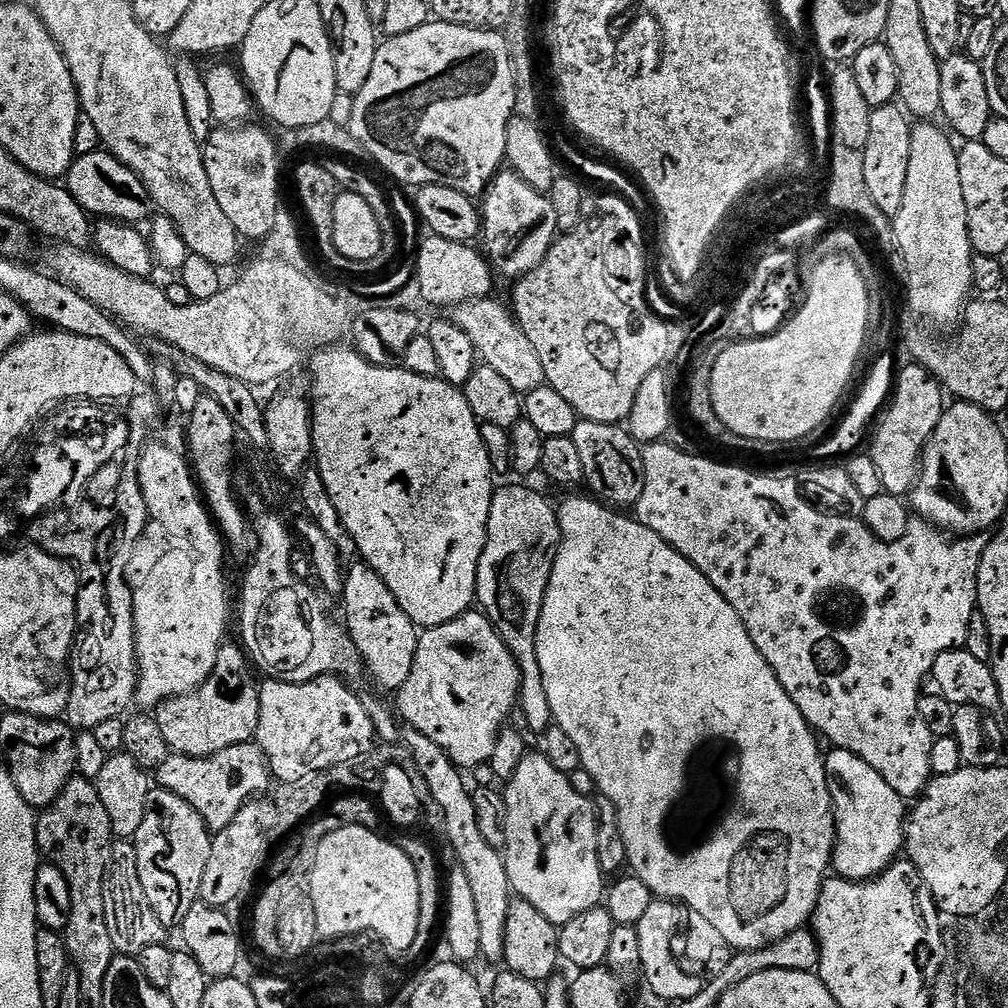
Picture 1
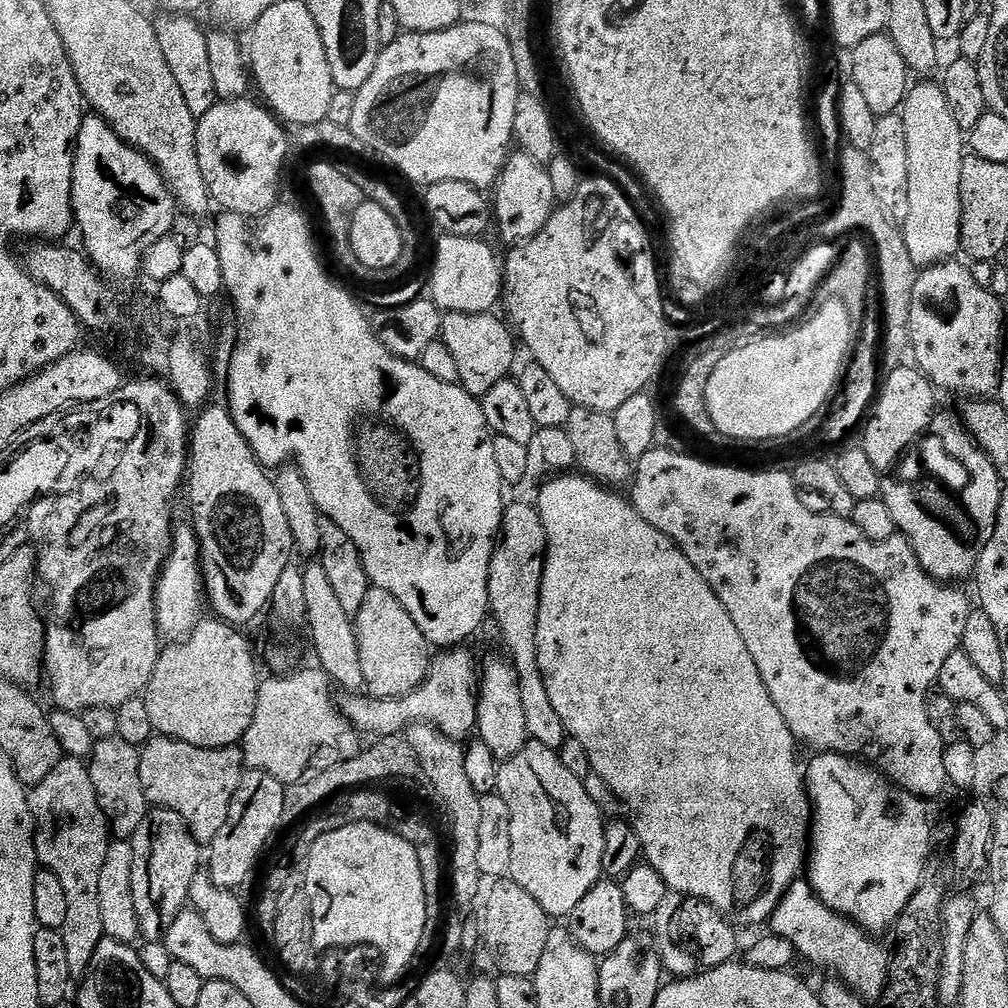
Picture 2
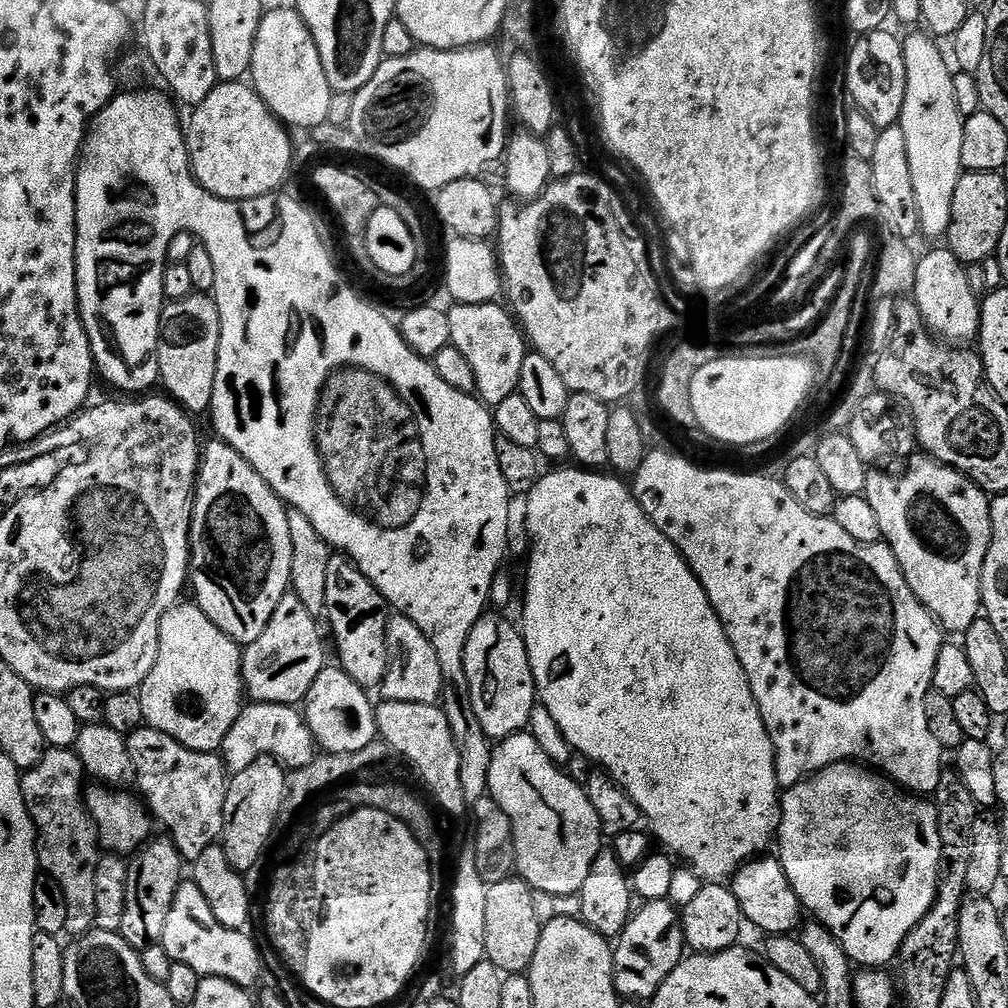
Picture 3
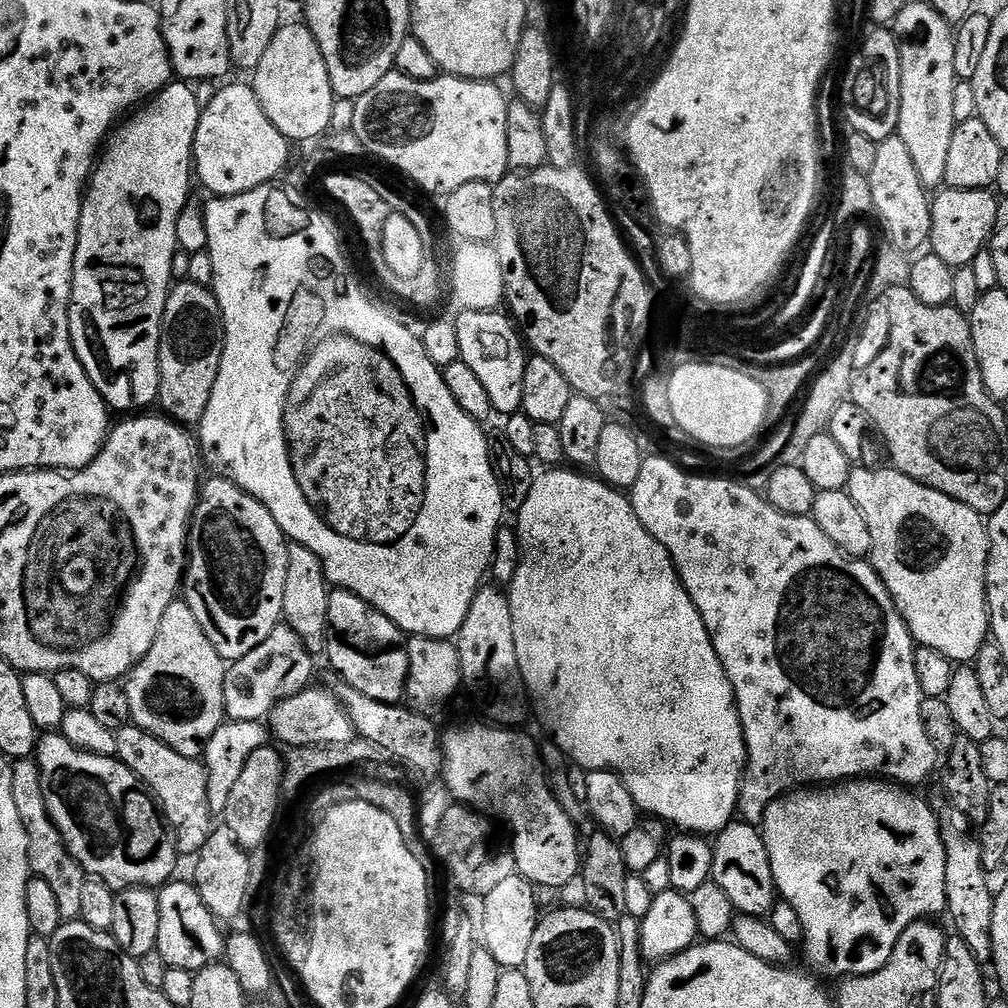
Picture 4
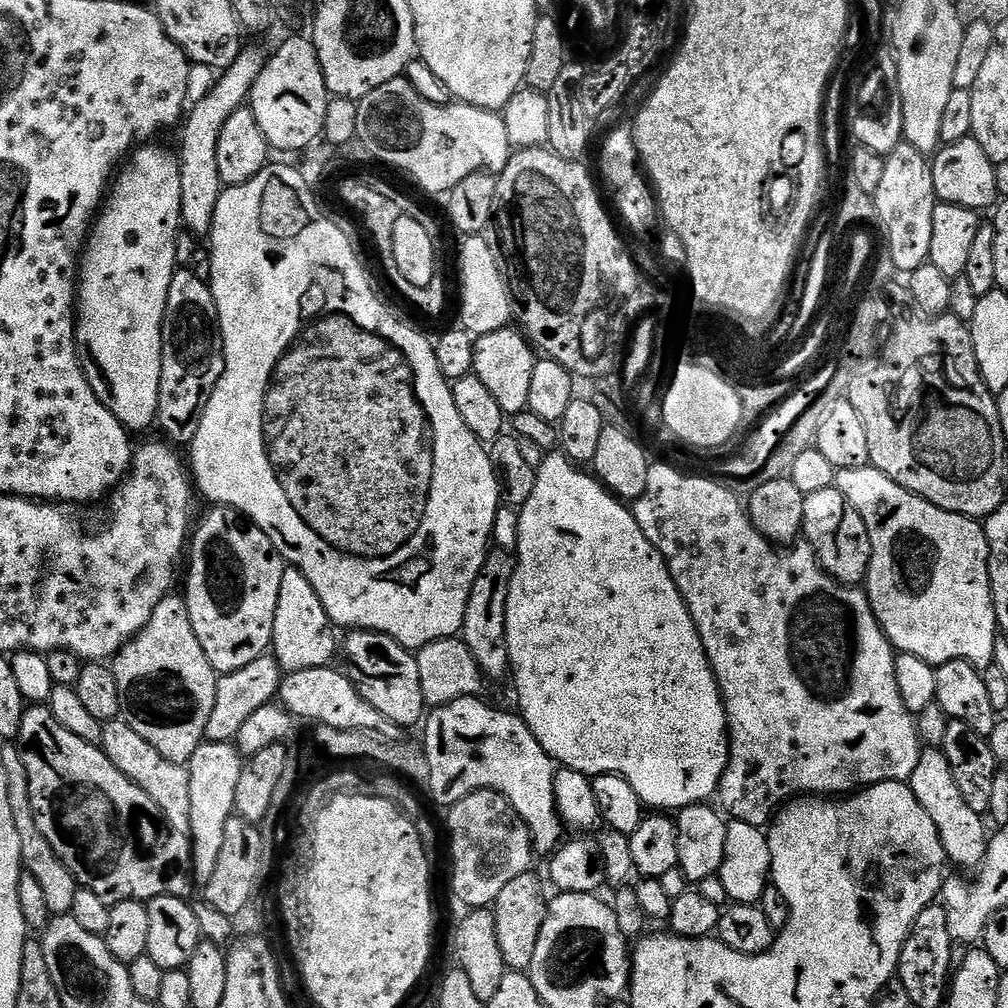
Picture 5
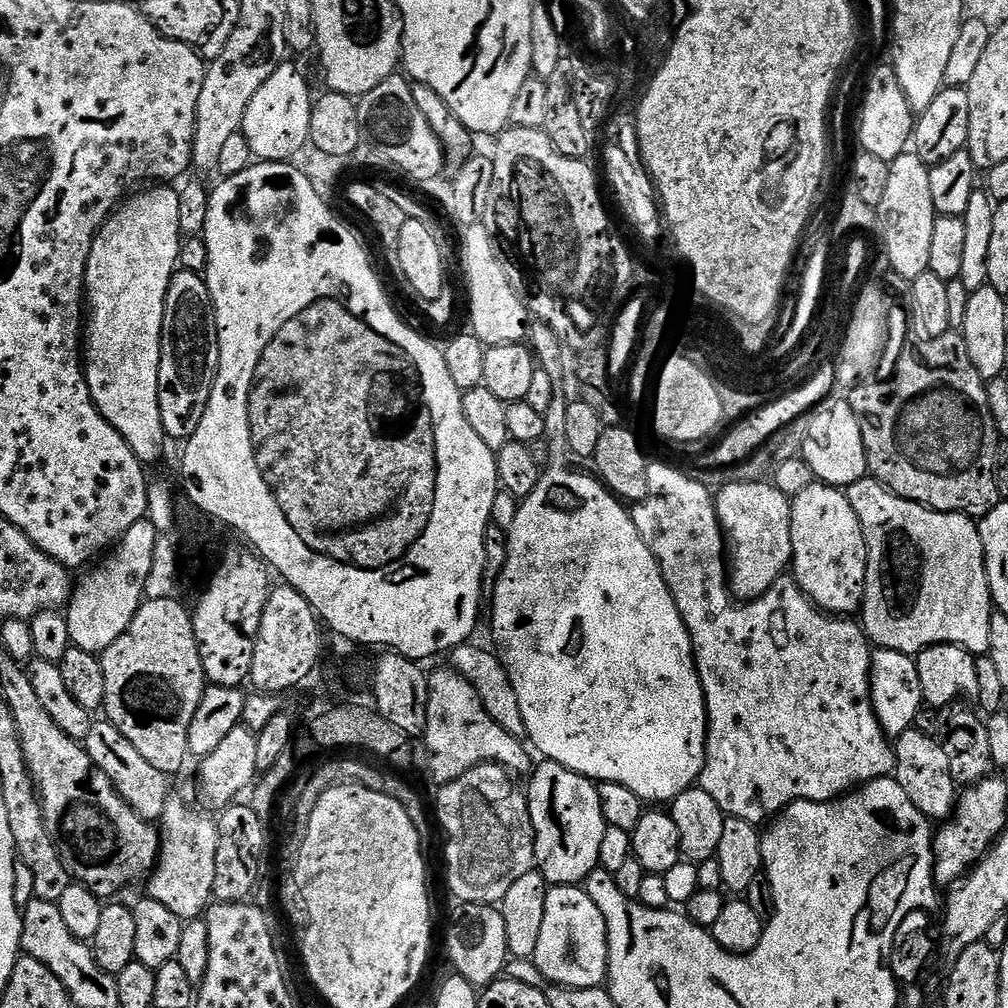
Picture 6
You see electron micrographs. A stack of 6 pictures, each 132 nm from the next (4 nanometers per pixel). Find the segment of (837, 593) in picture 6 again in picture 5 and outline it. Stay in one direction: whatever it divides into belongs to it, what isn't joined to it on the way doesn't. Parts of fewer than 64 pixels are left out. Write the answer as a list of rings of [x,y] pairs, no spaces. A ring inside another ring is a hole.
[[[833,486],[804,497],[802,518],[804,519],[803,539],[816,552],[820,565],[835,580],[840,580],[844,584],[859,585],[868,575],[872,543],[870,534],[866,530],[866,522],[862,522],[858,510],[854,510],[848,499]]]

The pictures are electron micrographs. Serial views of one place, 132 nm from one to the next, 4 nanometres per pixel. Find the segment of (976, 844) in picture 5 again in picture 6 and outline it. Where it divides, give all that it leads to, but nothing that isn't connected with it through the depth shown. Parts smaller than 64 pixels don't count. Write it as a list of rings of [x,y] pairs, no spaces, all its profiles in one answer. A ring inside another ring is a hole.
[[[912,727],[906,734],[895,737],[896,771],[894,778],[902,790],[906,790],[906,798],[918,806],[918,810],[929,821],[944,822],[951,817],[958,803],[958,786],[950,774],[950,761],[946,758],[946,750],[942,750],[939,739],[927,736]]]

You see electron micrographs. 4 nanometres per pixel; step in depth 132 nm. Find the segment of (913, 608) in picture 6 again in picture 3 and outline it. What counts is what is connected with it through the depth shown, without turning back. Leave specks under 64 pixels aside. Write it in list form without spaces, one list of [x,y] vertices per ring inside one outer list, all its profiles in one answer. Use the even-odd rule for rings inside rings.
[[[920,454],[901,476],[883,476],[876,470],[869,471],[862,495],[868,499],[874,514],[878,516],[883,543],[888,545],[898,560],[898,566],[918,602],[926,606],[945,633],[963,634],[982,612],[980,579],[992,537],[989,493],[984,492],[973,480],[967,480],[961,472],[938,463],[927,454]]]

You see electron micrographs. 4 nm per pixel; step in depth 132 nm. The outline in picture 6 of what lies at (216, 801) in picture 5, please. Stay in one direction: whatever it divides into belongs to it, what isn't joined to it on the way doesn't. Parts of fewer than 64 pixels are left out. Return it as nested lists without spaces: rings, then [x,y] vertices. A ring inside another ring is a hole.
[[[173,795],[160,815],[160,858],[147,877],[147,899],[162,902],[166,910],[174,910],[185,922],[201,919],[214,897],[214,862],[218,858],[217,821],[182,797]]]

